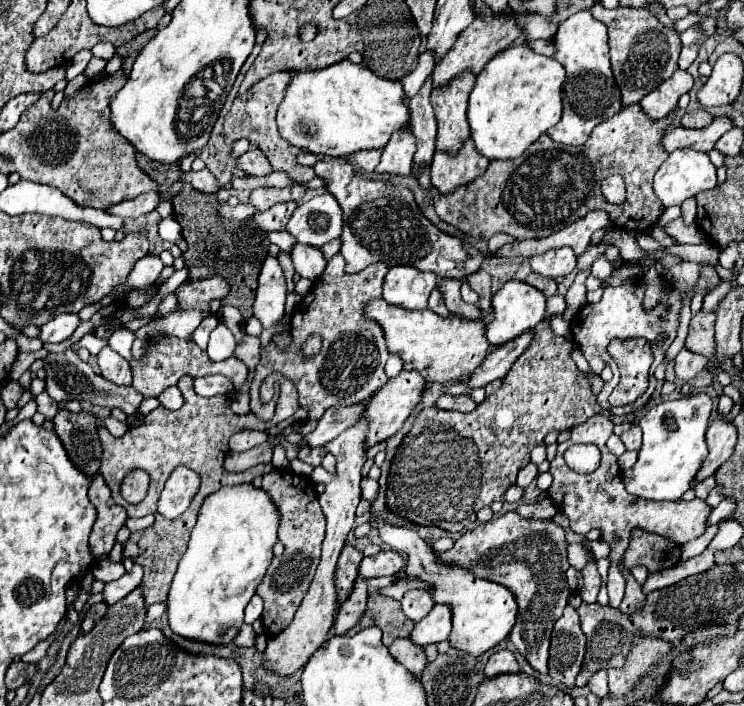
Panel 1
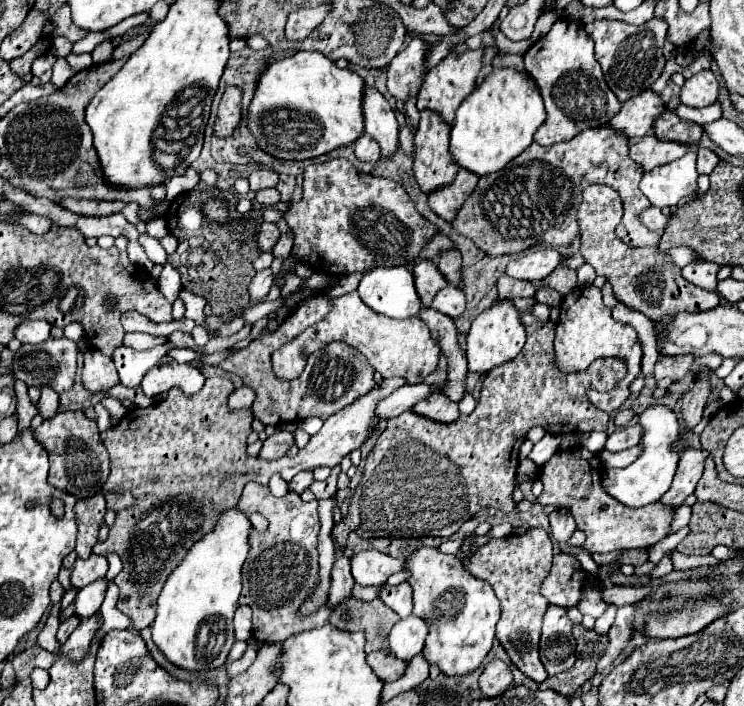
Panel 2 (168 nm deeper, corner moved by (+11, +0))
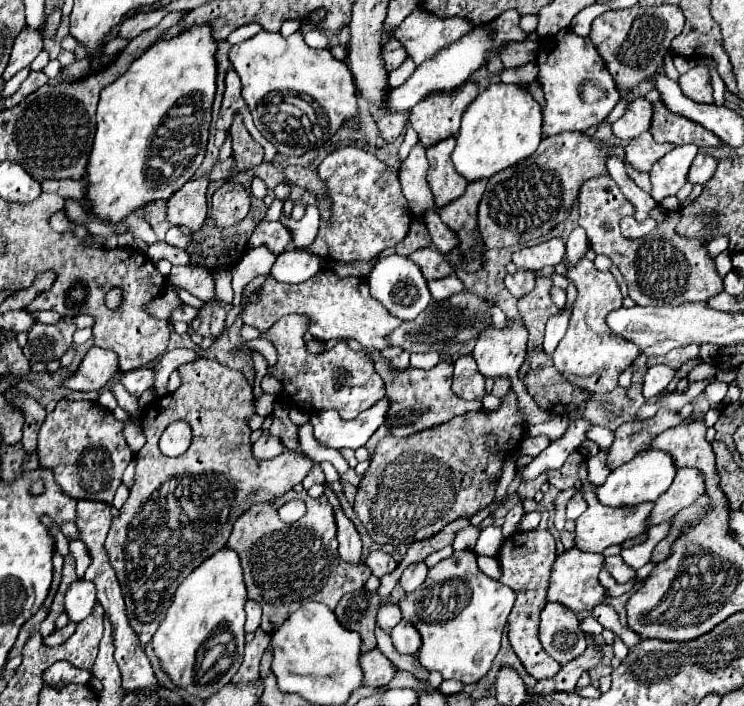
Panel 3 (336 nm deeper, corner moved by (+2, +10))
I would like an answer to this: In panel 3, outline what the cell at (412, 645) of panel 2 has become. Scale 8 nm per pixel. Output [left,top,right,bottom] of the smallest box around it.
[391,620,421,654]

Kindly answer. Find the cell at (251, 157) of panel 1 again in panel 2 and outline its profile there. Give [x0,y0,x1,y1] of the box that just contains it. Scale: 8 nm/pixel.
[248,168,278,192]

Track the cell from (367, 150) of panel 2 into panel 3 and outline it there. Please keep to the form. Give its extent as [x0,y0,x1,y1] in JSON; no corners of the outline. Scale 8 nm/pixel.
[377,112,409,142]

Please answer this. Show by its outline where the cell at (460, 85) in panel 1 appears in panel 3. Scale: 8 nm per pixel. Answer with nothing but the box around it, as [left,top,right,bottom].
[427,138,467,210]

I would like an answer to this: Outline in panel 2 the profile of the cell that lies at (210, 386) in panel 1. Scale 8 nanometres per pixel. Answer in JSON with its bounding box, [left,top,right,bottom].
[144,356,206,396]

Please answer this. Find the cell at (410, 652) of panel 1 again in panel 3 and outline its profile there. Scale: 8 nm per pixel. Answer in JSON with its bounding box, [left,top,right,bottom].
[359,648,397,686]

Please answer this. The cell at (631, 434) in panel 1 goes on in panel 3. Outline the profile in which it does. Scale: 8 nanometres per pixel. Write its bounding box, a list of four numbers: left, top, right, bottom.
[607,408,685,470]

